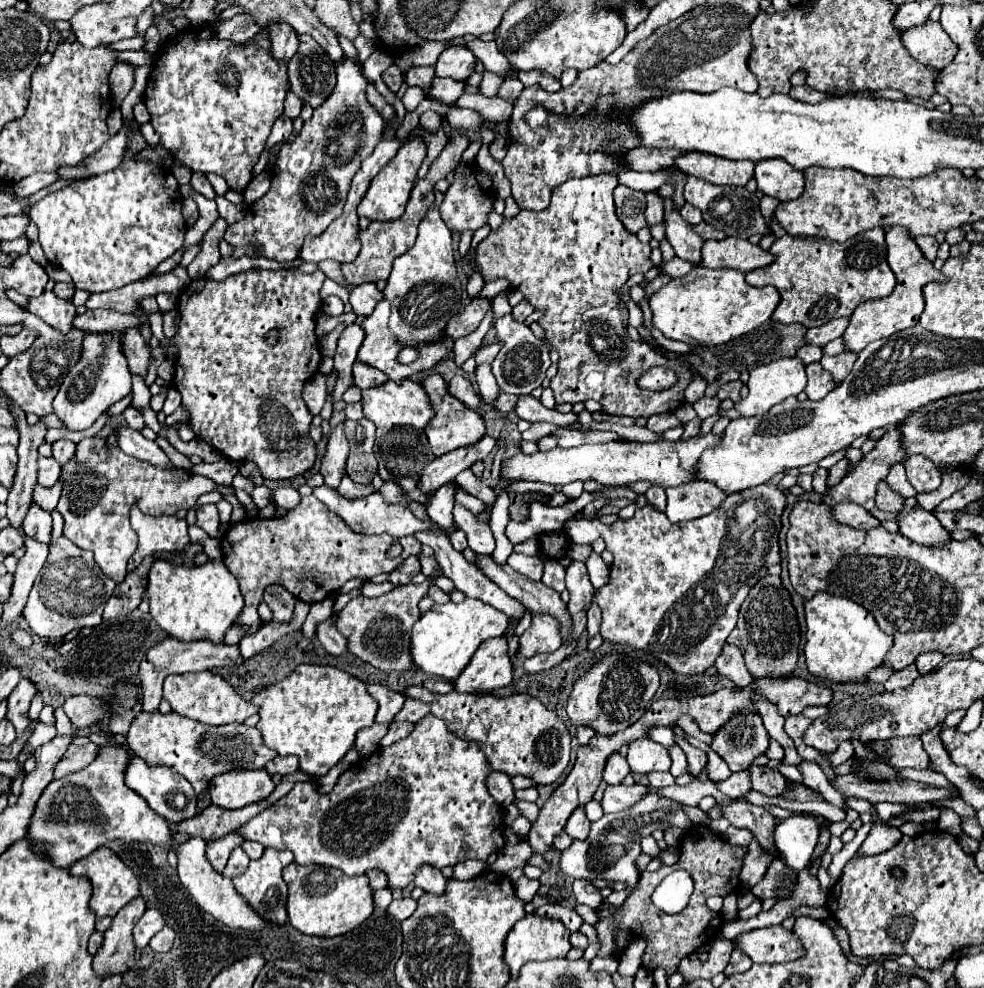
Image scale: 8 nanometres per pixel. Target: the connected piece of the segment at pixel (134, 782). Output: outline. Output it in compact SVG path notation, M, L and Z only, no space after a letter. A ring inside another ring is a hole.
M133 755L133 759L129 761L129 767L127 767L127 773L125 773L125 783L133 791L137 791L155 813L163 815L171 823L181 823L197 813L197 793L193 791L191 783L185 781L183 775L177 775L169 767L155 767L153 769L141 757Z

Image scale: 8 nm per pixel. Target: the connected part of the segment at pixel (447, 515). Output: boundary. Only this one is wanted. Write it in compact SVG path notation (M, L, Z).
M455 481L439 487L433 495L433 499L429 501L429 517L441 527L441 529L449 529L449 535L455 531L455 521L453 521L453 489L455 489Z

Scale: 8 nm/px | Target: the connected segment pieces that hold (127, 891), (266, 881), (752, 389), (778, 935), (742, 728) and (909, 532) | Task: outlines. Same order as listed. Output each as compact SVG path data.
M99 847L95 853L91 853L89 857L77 861L71 867L71 873L79 873L79 875L87 875L91 879L93 885L93 897L89 907L93 909L93 913L97 915L97 919L103 917L115 917L117 911L127 905L135 895L139 895L139 881L133 875L133 871L109 849L109 847Z
M265 849L263 857L259 861L251 861L249 869L233 879L233 885L237 893L269 923L285 925L287 923L287 885L281 877L281 871L285 865L293 863L293 853L291 851L275 851L275 849Z
M779 359L761 367L755 367L749 375L749 395L735 403L741 417L765 415L775 403L799 395L807 385L805 365L797 359Z
M781 925L741 933L735 939L735 947L741 949L753 963L787 963L803 955L799 939Z
M741 711L713 735L711 749L729 765L731 771L743 771L751 761L765 753L769 735L757 711Z
M915 509L909 515L901 517L897 523L901 535L919 545L943 547L947 541L951 541L951 533L941 525L941 521L933 513L925 509Z

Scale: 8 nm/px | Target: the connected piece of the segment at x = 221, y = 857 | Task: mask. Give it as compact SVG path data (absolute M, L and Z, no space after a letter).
M231 831L229 835L225 835L225 837L217 839L215 843L209 843L209 845L207 845L207 859L211 861L211 865L213 865L213 869L215 869L217 873L223 871L223 867L225 867L227 861L229 861L231 851L233 851L235 847L241 847L243 841L245 841L245 839L243 839L237 831Z

